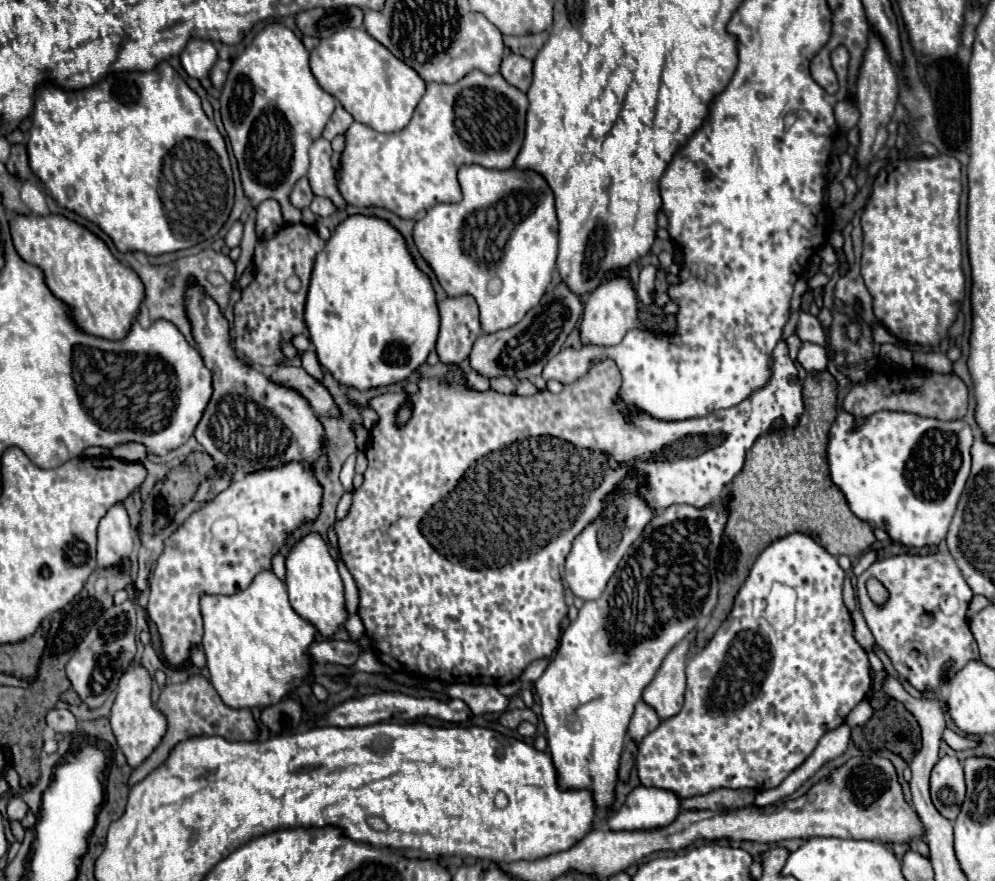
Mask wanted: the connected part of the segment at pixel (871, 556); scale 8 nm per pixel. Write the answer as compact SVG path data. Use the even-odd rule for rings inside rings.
M868 551L863 553L858 564L854 567L856 577L860 576L864 570L868 569L876 560L876 551Z

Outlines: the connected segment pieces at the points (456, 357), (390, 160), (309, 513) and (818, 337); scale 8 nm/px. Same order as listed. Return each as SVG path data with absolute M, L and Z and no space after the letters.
M462 294L456 298L448 296L438 308L442 322L436 350L442 362L456 366L468 358L474 340L482 334L478 304L470 294Z
M480 70L468 72L456 84L428 84L420 98L414 116L406 128L394 134L380 134L362 122L352 122L346 132L346 148L342 152L342 180L338 190L348 204L354 206L380 206L396 212L402 218L414 218L418 212L428 210L440 202L460 202L458 168L468 162L480 162L498 170L512 168L522 142L526 124L528 98L518 88L510 86L502 74L488 76Z
M290 462L280 470L260 470L232 482L222 494L216 496L216 502L208 502L204 510L192 514L192 518L188 518L188 522L184 522L184 526L180 526L172 538L168 538L164 552L150 574L148 614L158 628L164 656L172 666L180 666L190 656L190 648L200 644L200 594L236 594L236 590L244 590L244 586L248 586L248 582L252 582L260 570L270 568L272 554L276 554L286 542L286 534L302 522L318 516L320 502L322 488L314 480L312 470L302 468L298 462Z
M800 313L795 333L802 341L810 341L821 346L826 344L825 334L818 319L810 313Z

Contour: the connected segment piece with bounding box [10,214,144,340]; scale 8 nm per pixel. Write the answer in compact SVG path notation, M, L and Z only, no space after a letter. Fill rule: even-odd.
M16 214L10 220L10 234L22 260L44 270L48 288L68 304L74 322L84 332L108 340L124 338L128 326L138 316L138 308L144 300L144 286L130 266L114 258L104 240L60 214Z

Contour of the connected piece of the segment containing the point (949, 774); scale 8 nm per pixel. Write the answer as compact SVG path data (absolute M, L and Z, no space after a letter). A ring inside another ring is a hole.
M942 756L932 768L932 776L930 776L932 804L944 818L954 822L956 816L960 814L964 792L966 792L964 772L958 758Z

